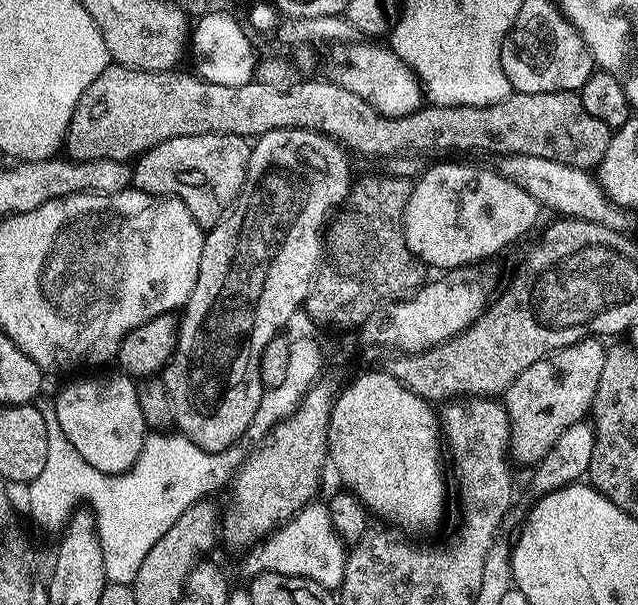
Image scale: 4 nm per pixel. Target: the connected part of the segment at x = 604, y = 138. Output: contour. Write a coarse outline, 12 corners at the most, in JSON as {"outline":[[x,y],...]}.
{"outline":[[108,65],[65,140],[127,163],[173,137],[309,129],[375,159],[598,168],[573,91],[385,117],[326,77],[285,92]]}

